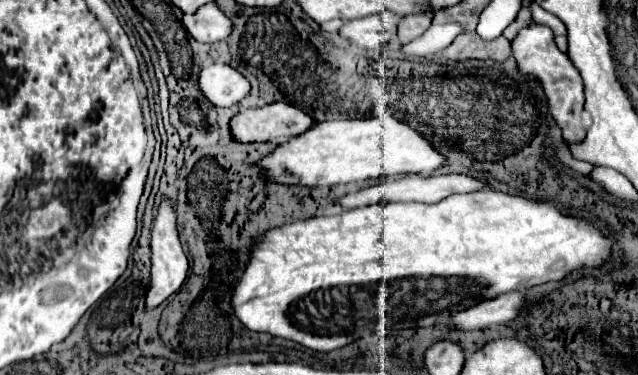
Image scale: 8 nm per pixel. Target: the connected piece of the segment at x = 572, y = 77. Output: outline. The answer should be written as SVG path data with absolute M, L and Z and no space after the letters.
M534 23L534 25L522 29L518 33L518 37L512 41L512 55L518 61L518 69L522 73L530 73L530 75L538 77L538 81L542 83L542 89L548 99L548 111L560 125L562 137L572 143L582 141L586 137L586 129L580 121L580 115L584 109L584 85L582 85L582 79L580 79L576 67L570 61L570 57L556 47L552 31L540 23Z

